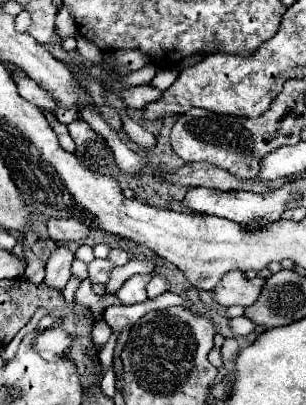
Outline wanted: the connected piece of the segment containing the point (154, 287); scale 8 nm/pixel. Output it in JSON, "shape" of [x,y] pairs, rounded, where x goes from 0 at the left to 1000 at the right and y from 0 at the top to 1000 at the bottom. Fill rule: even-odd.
{"shape":[[[500,681],[487,691],[487,701],[480,701],[480,731],[487,736],[507,736],[507,731],[533,726],[539,716],[546,716],[546,701],[539,701],[539,691],[526,681]]]}

